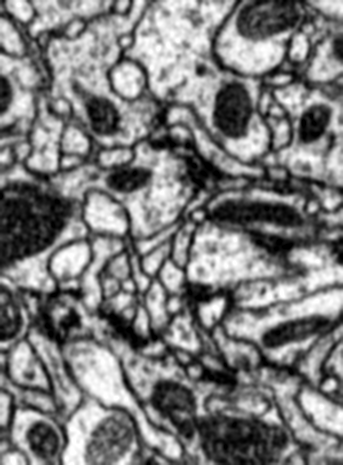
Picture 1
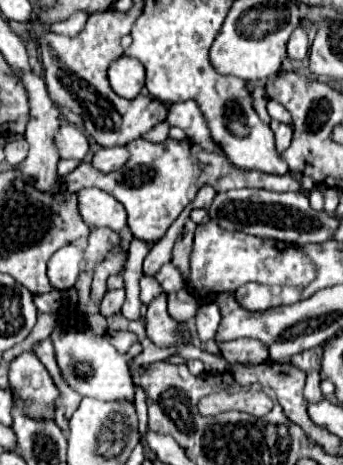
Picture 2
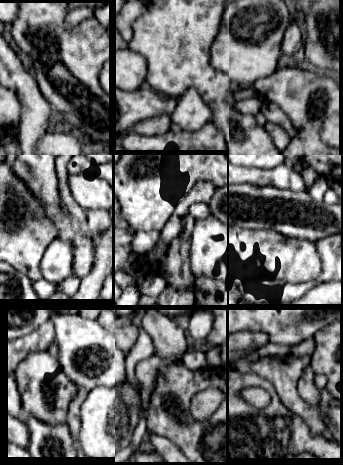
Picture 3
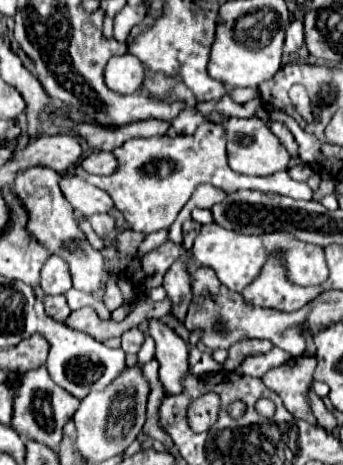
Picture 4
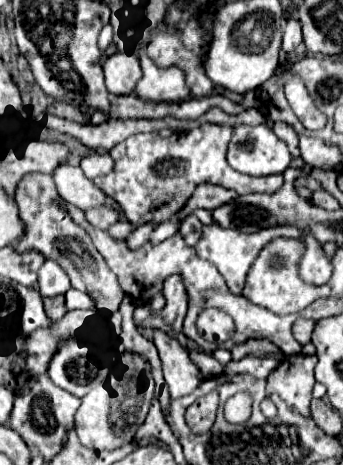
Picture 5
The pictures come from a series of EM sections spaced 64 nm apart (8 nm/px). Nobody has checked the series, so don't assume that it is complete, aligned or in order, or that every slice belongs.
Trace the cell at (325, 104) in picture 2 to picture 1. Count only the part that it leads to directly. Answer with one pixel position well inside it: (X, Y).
(323, 129)

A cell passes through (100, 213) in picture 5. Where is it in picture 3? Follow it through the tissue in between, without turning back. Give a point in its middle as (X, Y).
(98, 222)

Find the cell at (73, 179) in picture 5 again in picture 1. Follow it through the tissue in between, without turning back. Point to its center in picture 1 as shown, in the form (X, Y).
(103, 216)

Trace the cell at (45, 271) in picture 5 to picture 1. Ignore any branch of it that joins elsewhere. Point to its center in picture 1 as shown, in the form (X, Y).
(71, 261)

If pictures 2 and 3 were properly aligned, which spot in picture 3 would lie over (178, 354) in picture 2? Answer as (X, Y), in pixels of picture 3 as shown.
(175, 350)

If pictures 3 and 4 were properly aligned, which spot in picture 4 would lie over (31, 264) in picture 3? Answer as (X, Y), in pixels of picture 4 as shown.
(34, 275)

